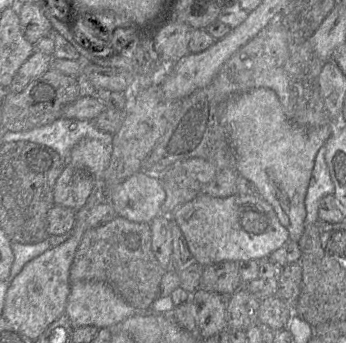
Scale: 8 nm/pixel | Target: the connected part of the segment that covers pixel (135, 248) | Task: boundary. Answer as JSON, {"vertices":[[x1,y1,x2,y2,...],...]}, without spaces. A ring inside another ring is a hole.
{"vertices":[[117,216,83,235,70,268,70,287,81,281,103,282,135,310,146,311,159,295,165,272,152,251,150,224]]}

